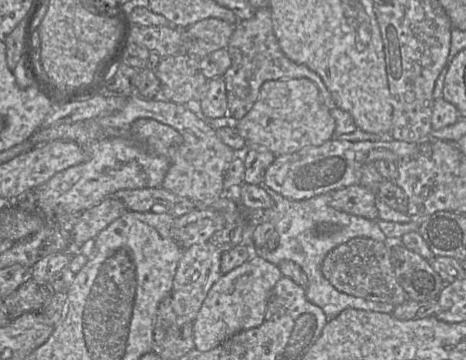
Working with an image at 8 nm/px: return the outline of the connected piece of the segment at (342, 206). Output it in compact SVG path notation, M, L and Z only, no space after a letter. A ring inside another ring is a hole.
M353 184L323 194L327 204L339 211L365 217L370 220L379 219L376 206L376 194L360 185Z

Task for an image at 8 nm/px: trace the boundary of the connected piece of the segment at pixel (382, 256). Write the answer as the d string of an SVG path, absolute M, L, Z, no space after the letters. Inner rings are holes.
M366 237L350 239L324 258L321 271L324 277L340 292L371 301L393 304L395 307L408 300L408 295L396 279L389 258L389 243Z

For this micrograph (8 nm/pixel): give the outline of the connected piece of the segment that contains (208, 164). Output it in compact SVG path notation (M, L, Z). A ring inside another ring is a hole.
M133 93L131 94L130 96L127 97L127 102L125 104L125 106L113 113L113 114L110 114L110 115L107 115L107 116L103 116L101 118L91 118L91 119L96 119L97 123L99 124L99 126L101 127L103 133L104 133L104 138L129 138L130 137L130 127L131 127L131 124L137 120L137 119L140 119L140 118L151 118L151 119L154 119L154 120L157 120L158 122L161 122L163 124L166 124L166 125L169 125L171 126L172 128L174 128L175 130L177 130L183 137L183 142L178 146L175 154L173 155L173 157L170 159L170 166L169 166L169 169L167 171L167 174L163 180L163 183L162 183L162 188L163 189L166 189L178 196L181 196L181 197L185 197L185 198L188 198L190 200L193 200L193 201L197 201L197 202L205 202L205 201L215 201L217 200L218 198L222 197L224 195L224 190L223 190L223 176L224 176L224 173L226 171L226 168L227 166L229 165L229 163L239 154L238 152L236 152L235 150L233 150L231 147L229 147L228 145L226 145L225 143L222 142L222 140L217 136L217 133L216 133L216 130L213 129L211 126L209 126L203 119L200 119L198 116L196 116L196 114L190 109L190 107L187 107L185 105L181 105L181 104L176 104L174 102L171 102L169 100L166 100L162 97L157 97L157 98L153 98L153 99L146 99L146 98L143 98L142 96L138 95L137 93Z

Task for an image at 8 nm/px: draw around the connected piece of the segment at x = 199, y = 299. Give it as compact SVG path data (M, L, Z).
M209 241L197 243L183 251L178 262L172 285L172 307L178 319L193 323L212 285L222 275L220 261L222 252Z

